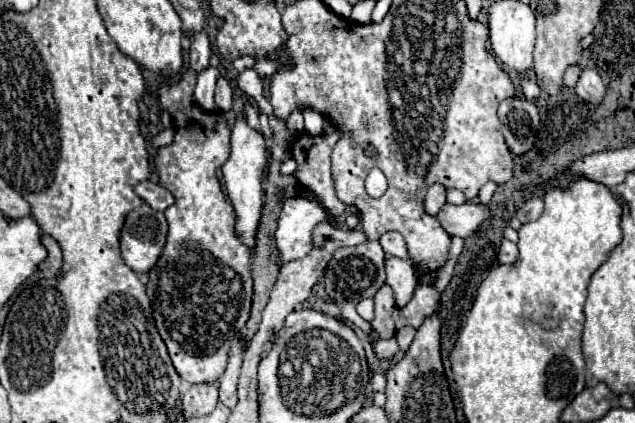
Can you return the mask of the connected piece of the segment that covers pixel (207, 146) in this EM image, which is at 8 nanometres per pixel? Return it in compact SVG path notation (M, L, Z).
M187 69L177 83L163 85L159 89L159 103L171 113L177 133L175 141L167 147L161 147L155 157L155 167L159 171L159 183L175 195L175 205L165 211L169 223L167 245L163 257L159 257L155 269L149 273L147 295L151 297L155 325L169 349L169 357L181 379L187 383L217 383L227 365L227 345L235 341L235 333L245 327L251 309L253 297L253 279L249 271L249 249L235 237L235 211L227 203L227 195L221 189L219 179L215 177L217 167L221 167L229 153L229 129L221 113L207 113L199 109L193 101L197 75Z

